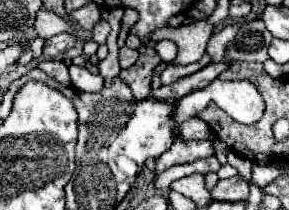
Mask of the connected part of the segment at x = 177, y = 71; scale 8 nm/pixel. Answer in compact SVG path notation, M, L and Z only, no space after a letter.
M204 54L202 60L198 60L198 62L194 62L194 64L188 64L188 66L172 64L172 66L168 66L168 68L160 74L160 80L162 80L162 84L174 84L176 80L180 80L180 78L184 78L184 76L202 70L206 64L210 64L210 56L208 56L208 54Z

